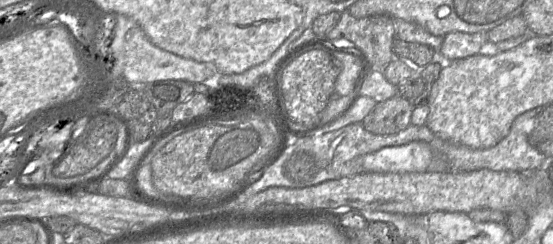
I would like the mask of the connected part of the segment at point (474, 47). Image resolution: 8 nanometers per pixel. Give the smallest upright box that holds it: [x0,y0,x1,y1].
[440,31,488,59]

